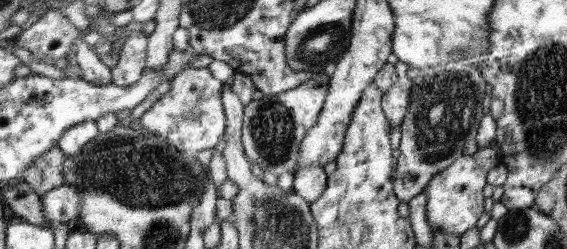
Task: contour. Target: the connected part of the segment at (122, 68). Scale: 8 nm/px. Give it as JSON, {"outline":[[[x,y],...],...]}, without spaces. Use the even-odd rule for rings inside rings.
{"outline":[[[143,32],[128,34],[122,39],[119,60],[110,69],[113,84],[131,87],[141,79],[146,70],[149,39]]]}

